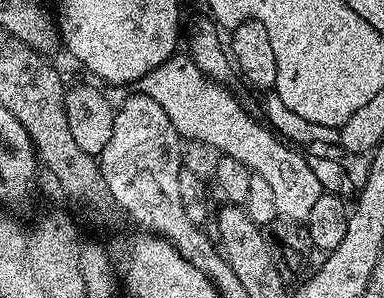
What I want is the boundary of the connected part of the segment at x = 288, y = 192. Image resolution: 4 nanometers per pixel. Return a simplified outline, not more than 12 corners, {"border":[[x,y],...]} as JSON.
{"border":[[188,54],[139,81],[186,141],[239,158],[303,222],[323,184],[293,145],[340,129],[275,92],[247,114]]}

